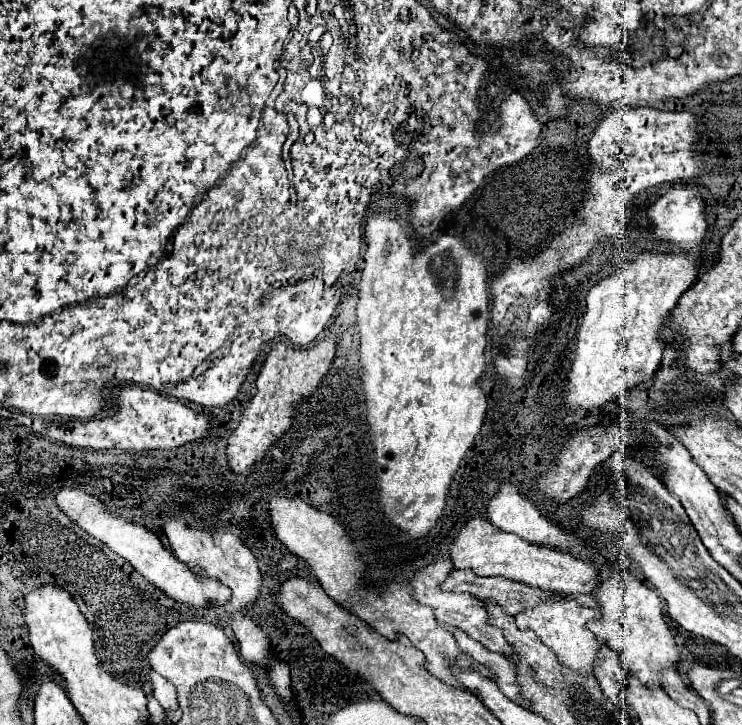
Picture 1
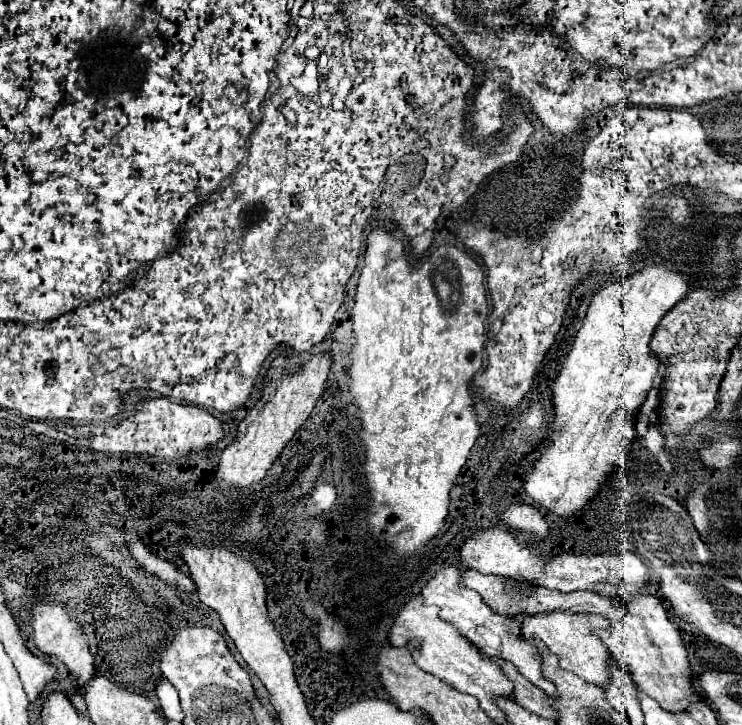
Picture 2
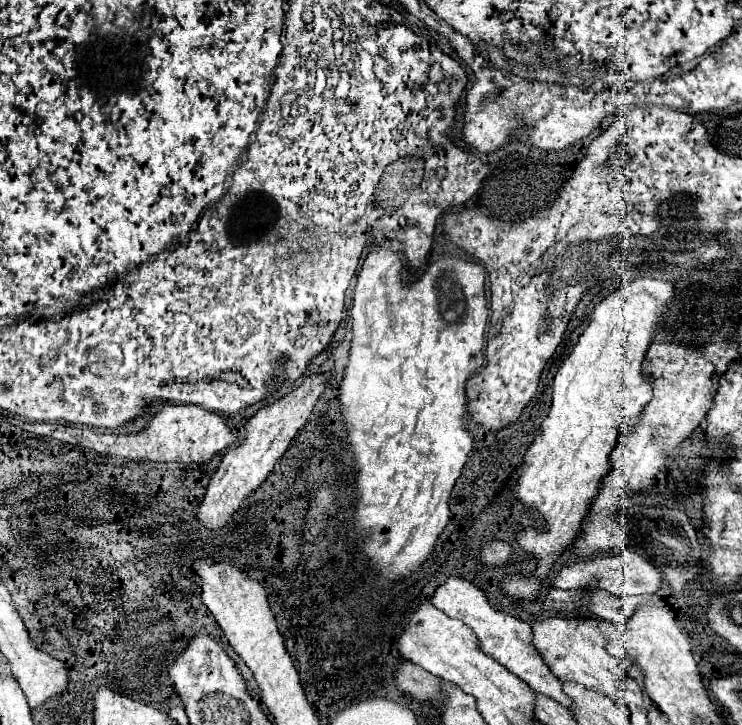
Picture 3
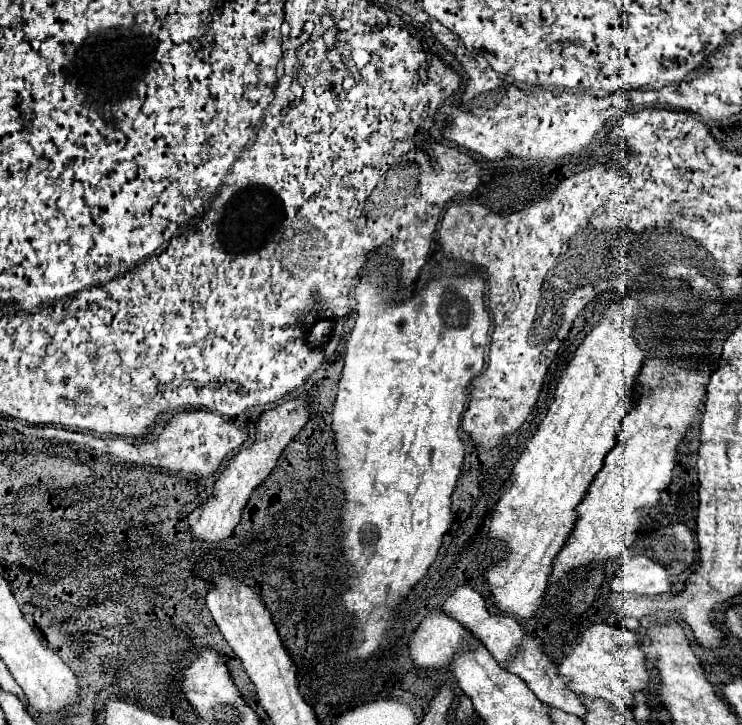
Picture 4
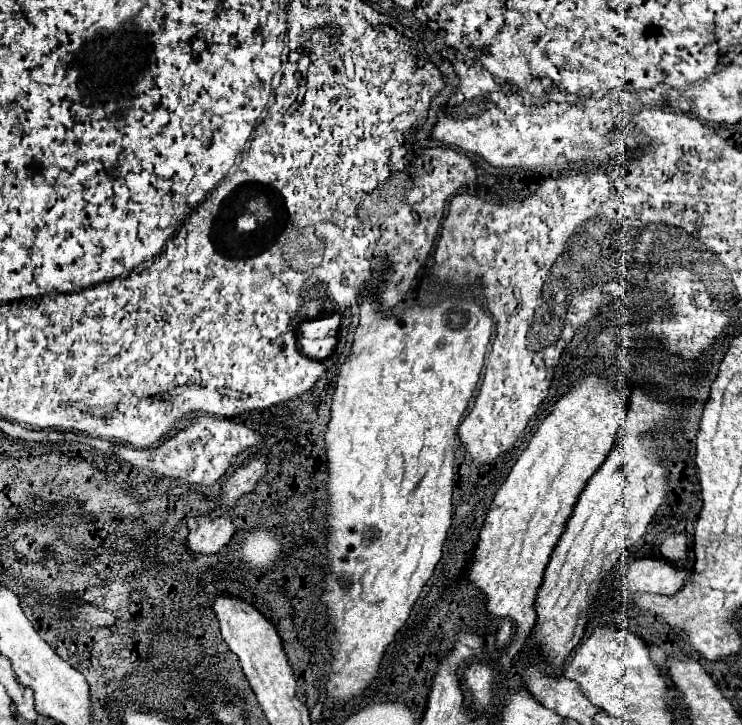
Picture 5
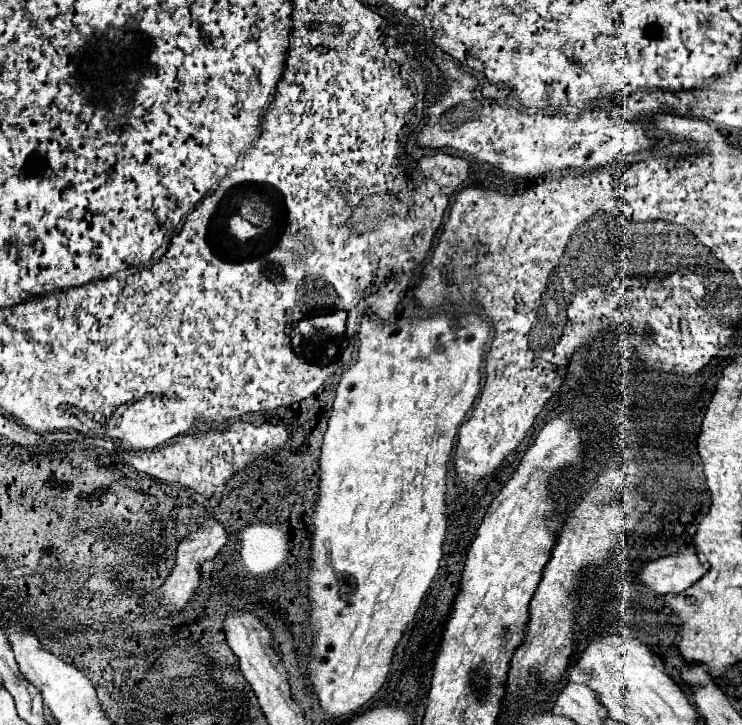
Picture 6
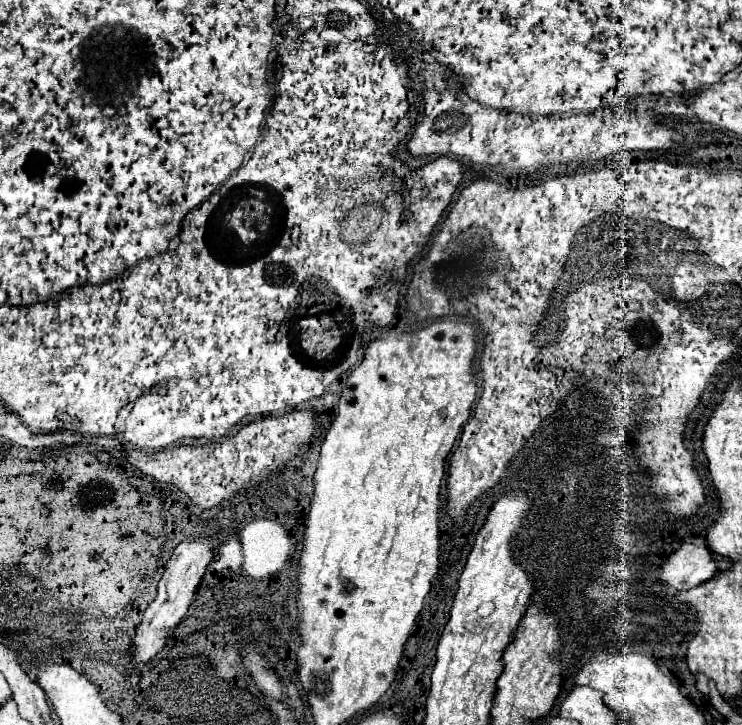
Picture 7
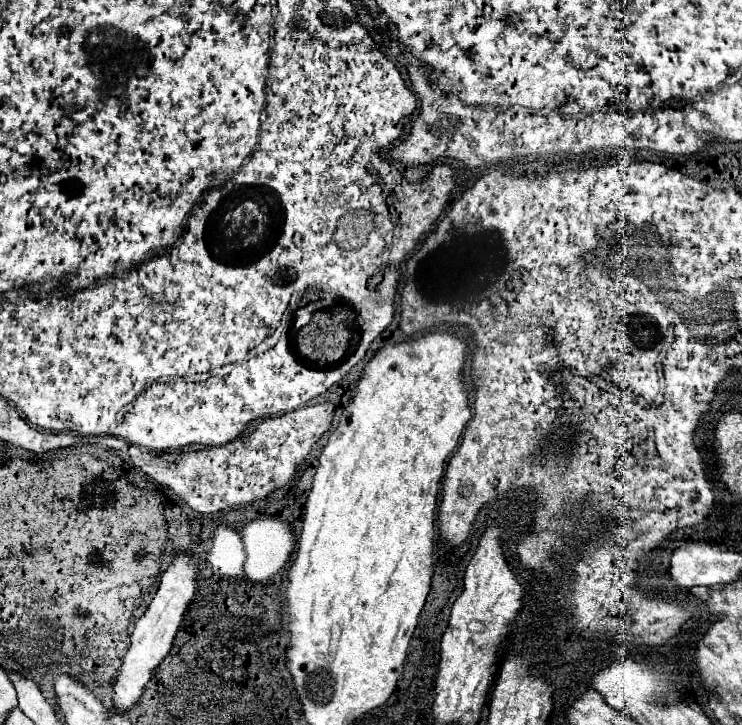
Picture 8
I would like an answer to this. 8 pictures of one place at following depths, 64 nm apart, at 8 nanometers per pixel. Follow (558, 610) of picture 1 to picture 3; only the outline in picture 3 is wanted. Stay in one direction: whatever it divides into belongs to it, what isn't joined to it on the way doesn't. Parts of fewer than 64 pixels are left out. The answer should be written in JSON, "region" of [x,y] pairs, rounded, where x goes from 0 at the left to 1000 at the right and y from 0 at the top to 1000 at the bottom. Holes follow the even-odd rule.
{"region":[[[730,852],[714,861],[717,883],[733,913],[755,938],[774,938],[795,952],[811,954],[830,966],[841,932],[849,932],[852,913],[819,902],[817,883],[833,877],[833,866],[809,852]]]}

